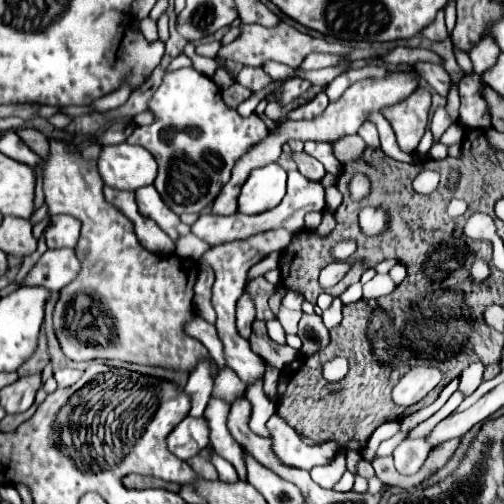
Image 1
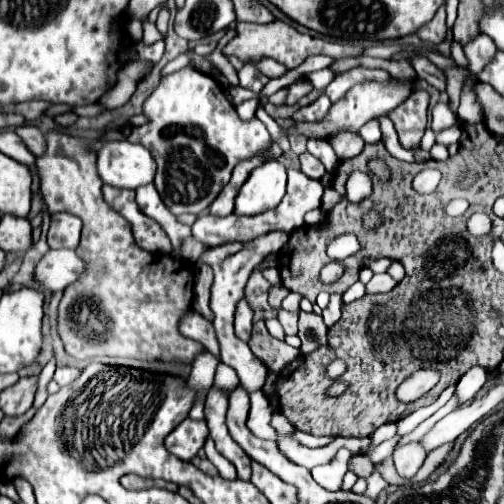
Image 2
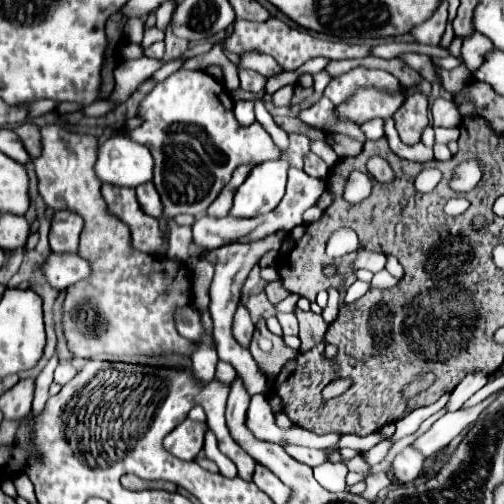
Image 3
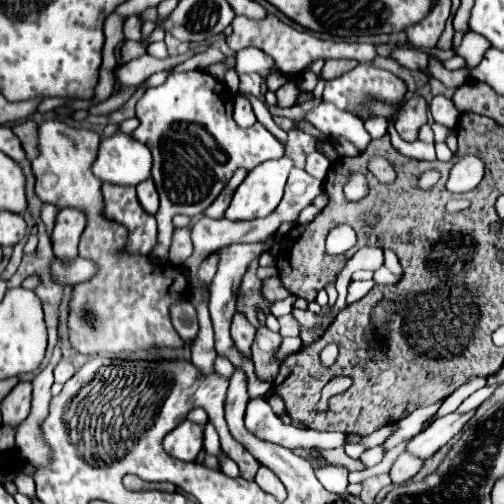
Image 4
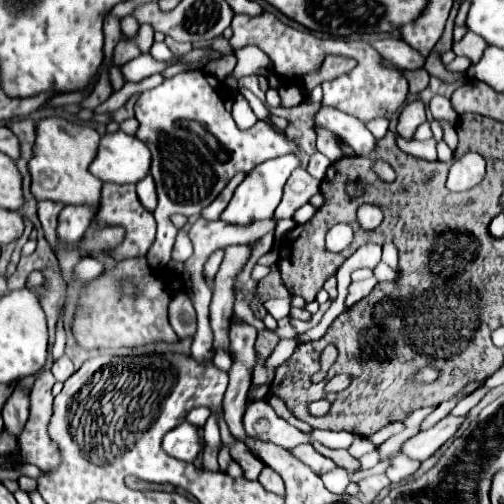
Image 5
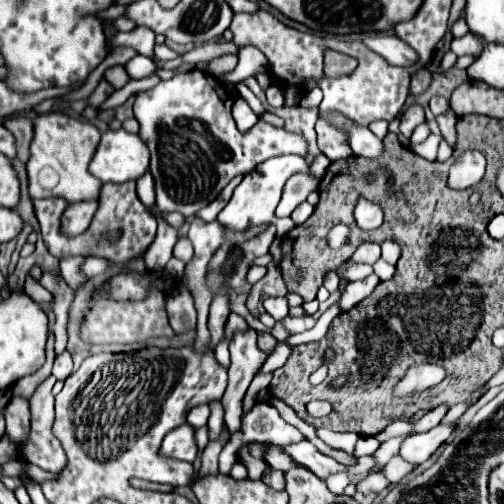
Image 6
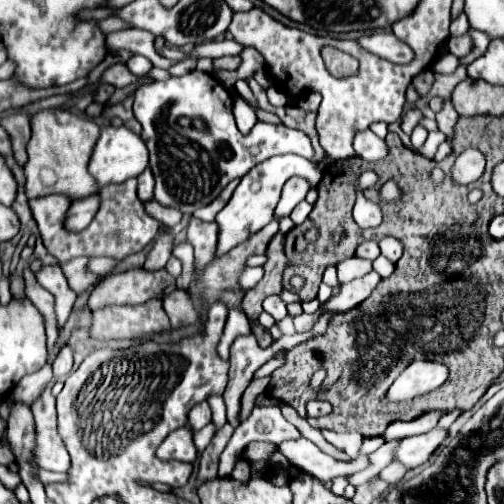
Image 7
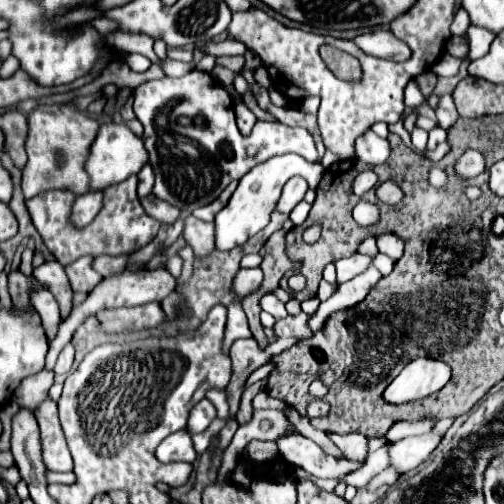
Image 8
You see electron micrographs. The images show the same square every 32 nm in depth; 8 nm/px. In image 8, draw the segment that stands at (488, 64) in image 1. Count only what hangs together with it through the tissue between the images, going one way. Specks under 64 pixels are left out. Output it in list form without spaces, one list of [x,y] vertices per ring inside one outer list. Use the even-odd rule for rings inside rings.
[[[452,36],[452,40],[448,40],[446,42],[446,52],[450,52],[452,56],[456,56],[456,58],[466,58],[466,54],[468,54],[468,38],[466,36]]]

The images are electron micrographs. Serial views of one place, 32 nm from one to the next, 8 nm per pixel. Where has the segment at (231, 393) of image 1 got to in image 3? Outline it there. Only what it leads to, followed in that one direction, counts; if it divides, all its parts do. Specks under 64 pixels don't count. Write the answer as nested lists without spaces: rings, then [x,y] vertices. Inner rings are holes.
[[[218,362],[218,366],[216,366],[216,380],[226,384],[226,386],[230,386],[236,380],[236,370],[230,364],[226,364],[226,362]]]

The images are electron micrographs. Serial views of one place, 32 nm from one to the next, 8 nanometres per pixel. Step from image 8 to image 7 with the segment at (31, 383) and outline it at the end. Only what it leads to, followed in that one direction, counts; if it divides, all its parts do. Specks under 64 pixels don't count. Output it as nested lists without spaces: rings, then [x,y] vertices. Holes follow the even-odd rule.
[[[46,363],[44,368],[40,368],[38,372],[30,374],[30,376],[24,376],[24,378],[14,386],[12,398],[30,404],[30,400],[34,400],[36,394],[42,392],[42,388],[44,388],[44,384],[48,382],[48,378],[52,378],[52,366]]]

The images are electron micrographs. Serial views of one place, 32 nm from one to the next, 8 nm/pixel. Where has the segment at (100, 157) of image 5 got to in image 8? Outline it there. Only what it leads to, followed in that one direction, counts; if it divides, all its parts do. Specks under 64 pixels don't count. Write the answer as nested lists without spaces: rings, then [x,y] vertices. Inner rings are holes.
[[[102,124],[98,136],[90,148],[90,156],[86,160],[86,172],[92,178],[92,188],[102,190],[110,184],[118,184],[132,174],[138,174],[144,164],[148,164],[148,152],[144,148],[142,138],[138,138],[126,124]]]

